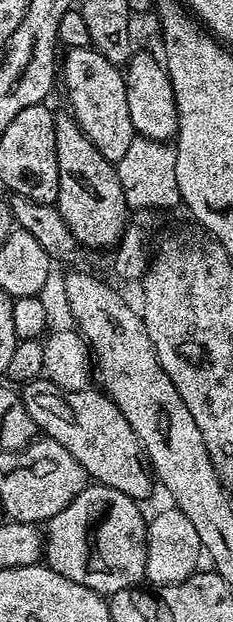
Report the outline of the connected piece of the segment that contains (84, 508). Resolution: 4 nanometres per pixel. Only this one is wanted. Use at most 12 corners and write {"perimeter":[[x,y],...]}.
{"perimeter":[[104,483],[45,524],[45,563],[110,597],[145,579],[147,524]]}

